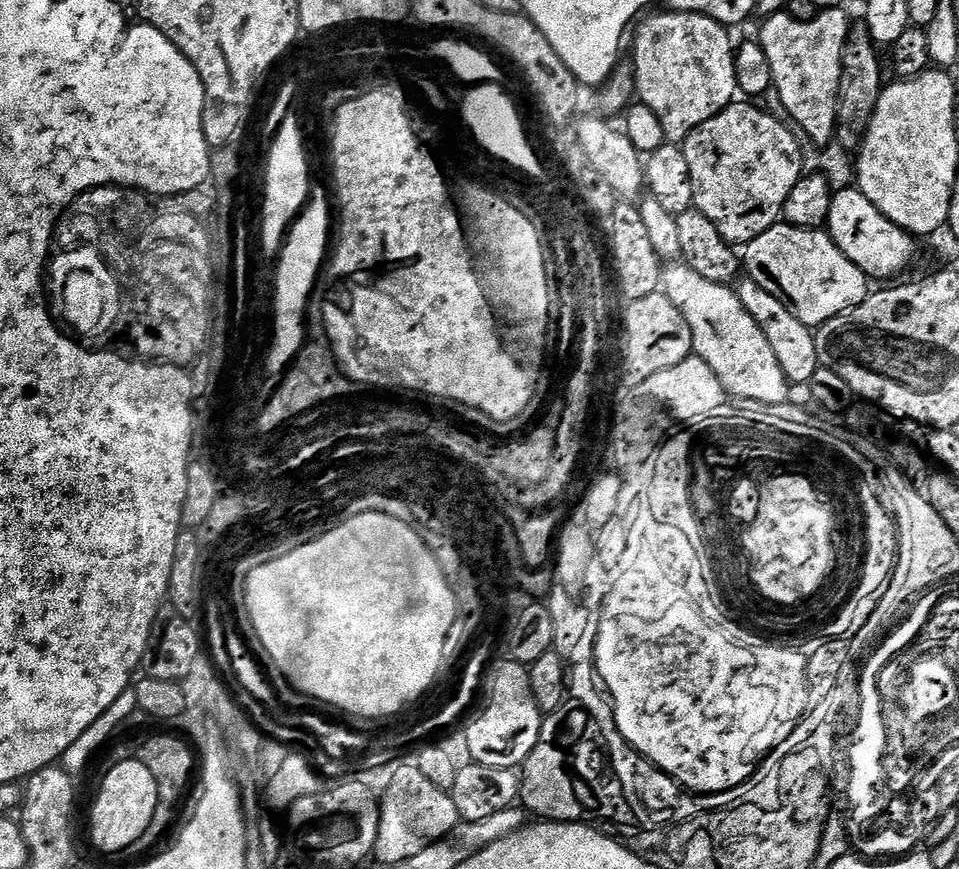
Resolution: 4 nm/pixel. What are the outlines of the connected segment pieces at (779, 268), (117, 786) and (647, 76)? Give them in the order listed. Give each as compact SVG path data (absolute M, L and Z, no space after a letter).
M778 222L743 245L742 264L747 279L780 299L811 330L821 328L830 322L830 318L843 316L870 295L869 277L854 266L846 254L842 254L840 247L824 230L796 228L793 224Z
M138 758L116 764L104 776L100 793L92 804L92 844L100 852L124 852L131 844L140 844L156 813L158 782Z
M663 11L657 16L645 15L635 25L636 37L632 40L630 64L634 69L639 103L650 106L650 110L658 114L658 122L662 122L667 143L683 145L689 134L698 130L698 126L702 126L702 122L710 122L710 118L714 118L723 108L727 108L737 99L737 49L734 44L732 48L732 40L728 37L729 29L714 18L693 12Z

